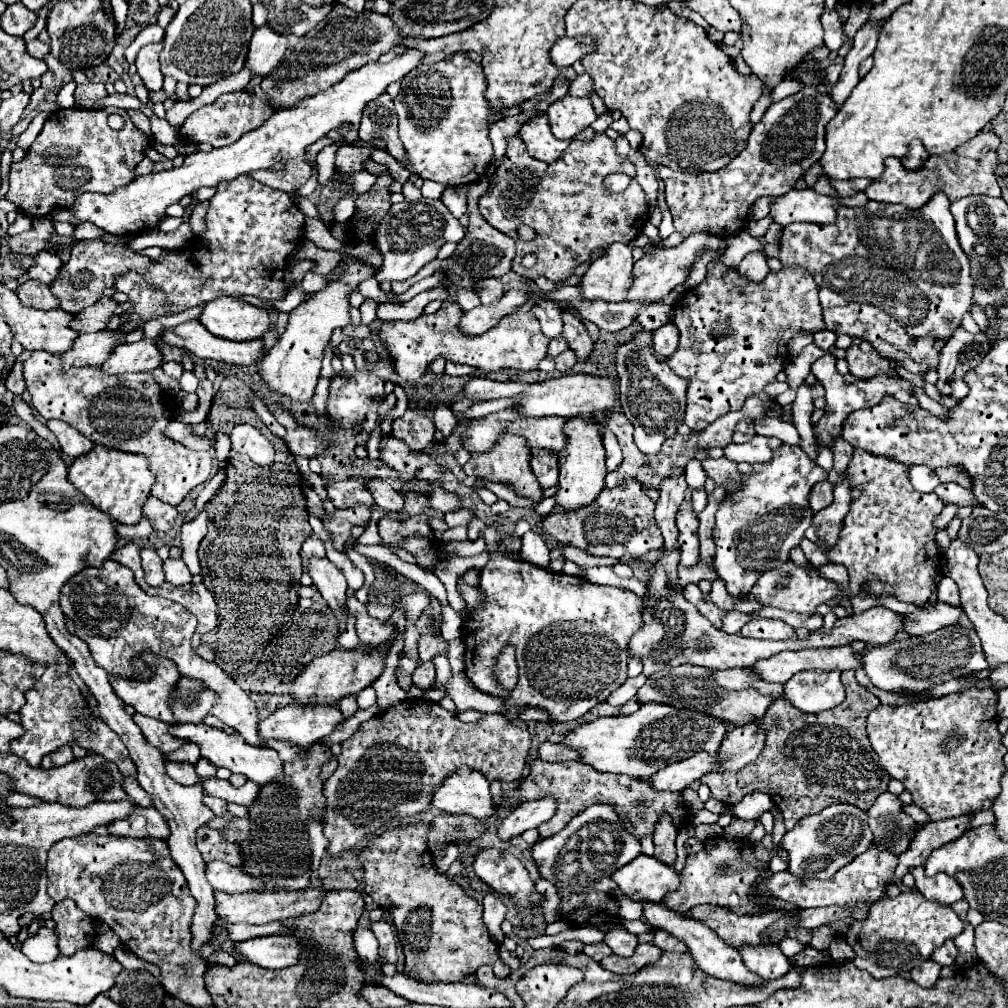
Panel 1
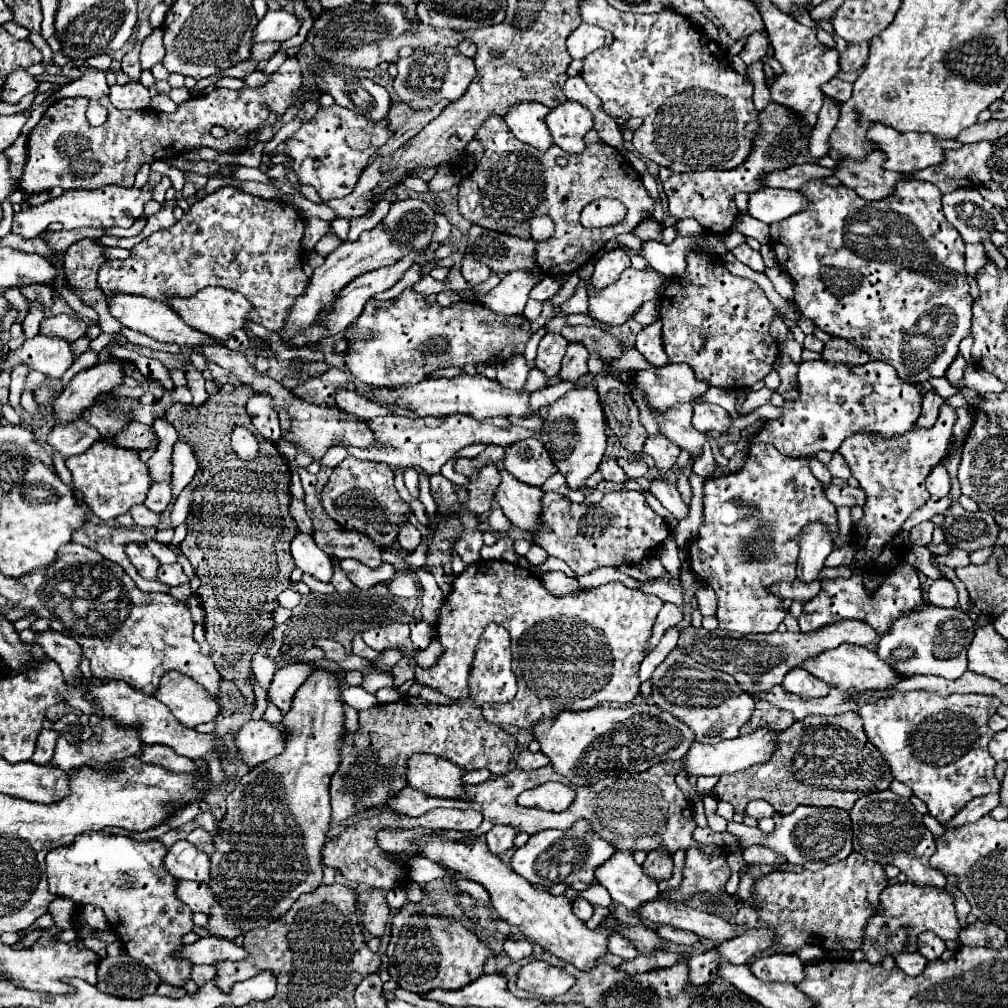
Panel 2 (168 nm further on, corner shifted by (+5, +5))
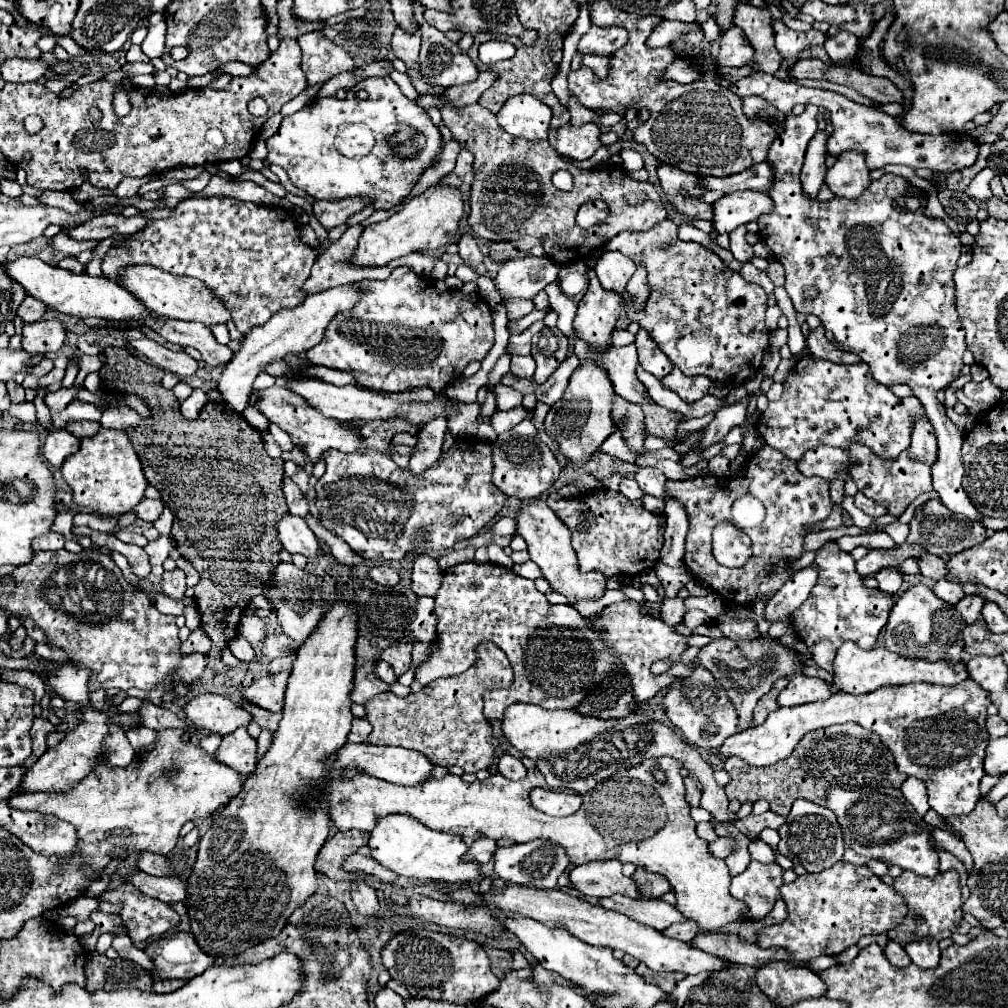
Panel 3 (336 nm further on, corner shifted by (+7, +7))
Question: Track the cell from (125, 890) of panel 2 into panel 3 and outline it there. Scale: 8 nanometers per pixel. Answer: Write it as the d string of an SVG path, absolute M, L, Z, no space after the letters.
M121 881L119 887L103 891L97 899L121 905L119 917L123 919L133 943L143 943L149 937L165 935L181 923L181 917L169 903L141 893L131 885L131 881Z

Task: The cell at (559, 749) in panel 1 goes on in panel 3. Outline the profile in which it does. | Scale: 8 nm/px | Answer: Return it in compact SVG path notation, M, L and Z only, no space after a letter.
M503 755L503 757L499 759L499 763L497 763L497 771L499 771L501 775L505 775L507 779L521 779L521 777L527 773L527 769L525 769L525 765L521 763L521 759L517 759L517 757L513 757L513 755Z

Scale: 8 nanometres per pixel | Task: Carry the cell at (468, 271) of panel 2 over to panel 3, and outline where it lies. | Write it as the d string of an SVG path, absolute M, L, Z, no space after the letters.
M461 235L461 239L459 239L457 245L459 245L459 257L461 257L467 265L471 265L471 267L483 265L483 253L479 251L479 245L477 245L475 237L471 237L471 235Z

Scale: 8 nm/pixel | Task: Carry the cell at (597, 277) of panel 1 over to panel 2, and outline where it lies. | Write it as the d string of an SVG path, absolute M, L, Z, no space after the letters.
M615 249L611 253L607 253L605 257L601 257L595 265L595 273L593 273L593 287L595 289L603 289L611 283L615 283L619 279L619 275L631 267L631 261L629 257L621 251L621 249Z

